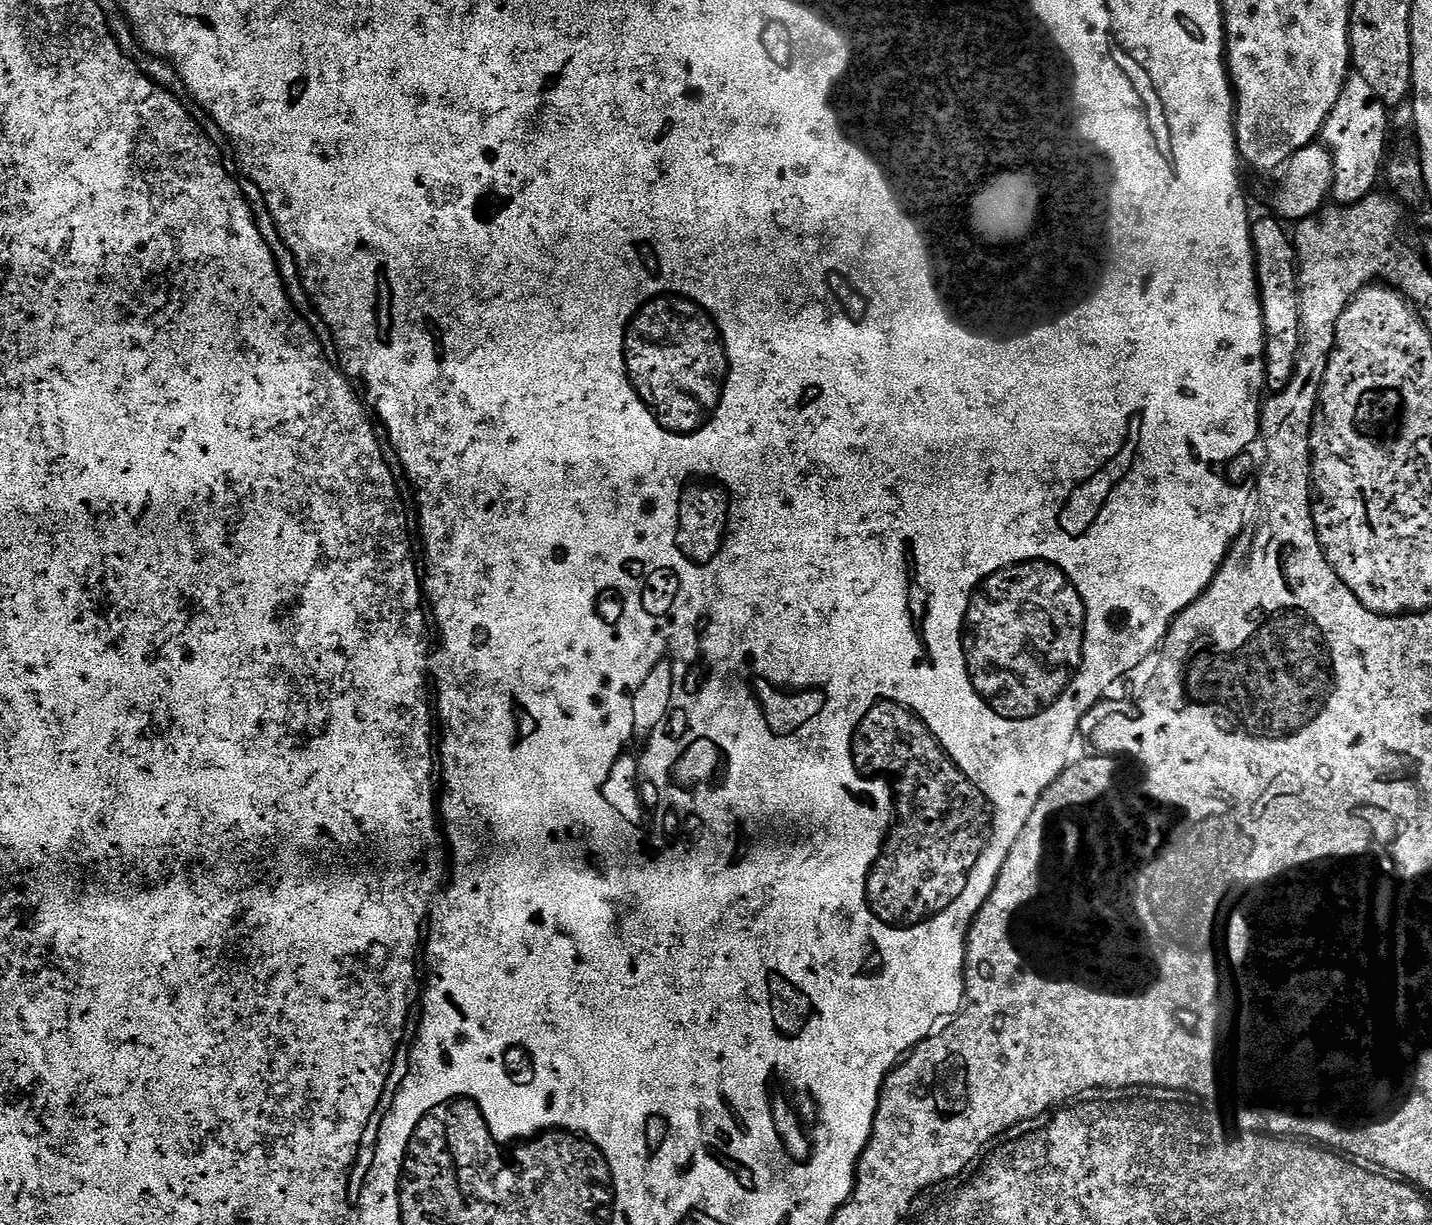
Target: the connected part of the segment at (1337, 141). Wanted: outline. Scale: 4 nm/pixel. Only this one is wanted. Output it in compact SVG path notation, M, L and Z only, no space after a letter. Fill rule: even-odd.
M1351 73L1338 96L1320 135L1321 143L1332 153L1331 199L1337 204L1353 204L1375 191L1388 154L1388 108L1361 75Z

